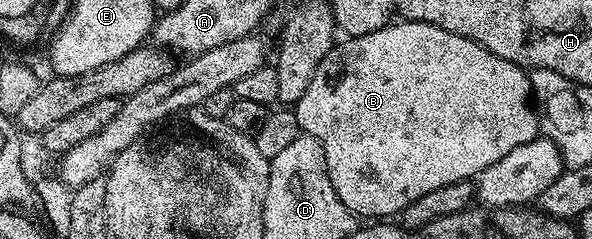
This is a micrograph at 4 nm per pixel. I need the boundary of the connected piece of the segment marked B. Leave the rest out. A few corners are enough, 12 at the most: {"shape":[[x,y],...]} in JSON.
{"shape":[[440,26],[343,39],[292,110],[394,218],[539,139],[527,69]]}

